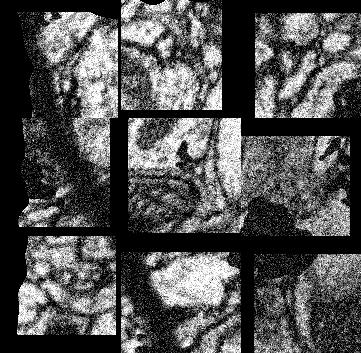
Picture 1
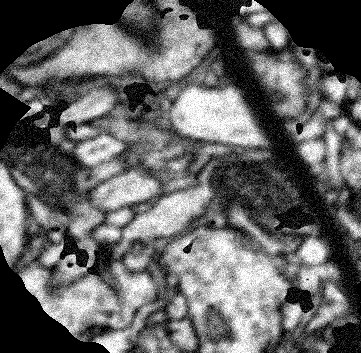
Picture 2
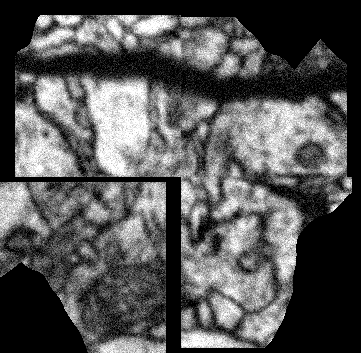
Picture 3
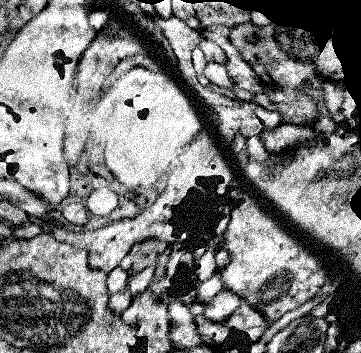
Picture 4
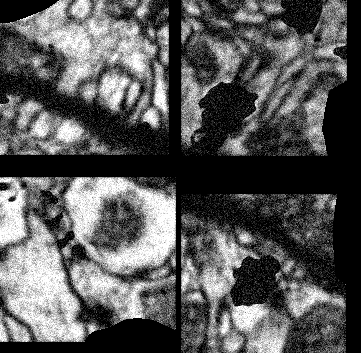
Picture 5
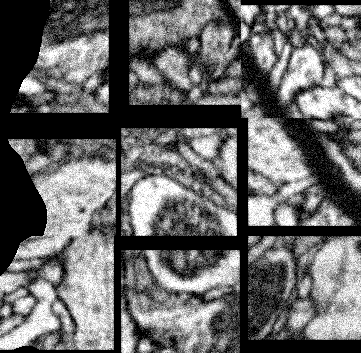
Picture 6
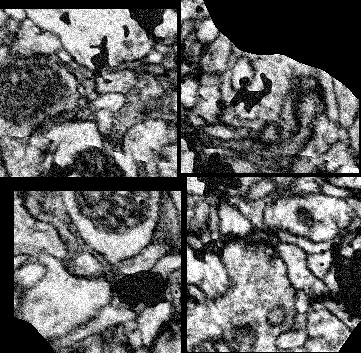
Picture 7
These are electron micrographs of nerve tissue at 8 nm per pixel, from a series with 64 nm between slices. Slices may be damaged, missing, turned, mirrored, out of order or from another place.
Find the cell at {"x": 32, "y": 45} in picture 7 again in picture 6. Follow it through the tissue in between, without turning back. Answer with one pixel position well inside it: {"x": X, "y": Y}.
{"x": 302, "y": 312}

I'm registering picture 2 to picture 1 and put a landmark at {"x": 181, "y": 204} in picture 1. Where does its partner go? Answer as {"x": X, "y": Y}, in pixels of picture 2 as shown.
{"x": 224, "y": 169}

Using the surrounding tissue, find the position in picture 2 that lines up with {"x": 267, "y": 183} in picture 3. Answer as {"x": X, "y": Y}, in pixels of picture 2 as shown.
{"x": 160, "y": 302}

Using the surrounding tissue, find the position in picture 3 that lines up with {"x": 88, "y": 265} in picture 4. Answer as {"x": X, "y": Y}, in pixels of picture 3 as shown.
{"x": 153, "y": 217}

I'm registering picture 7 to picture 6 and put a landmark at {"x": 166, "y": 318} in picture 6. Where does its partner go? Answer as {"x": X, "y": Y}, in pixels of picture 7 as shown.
{"x": 23, "y": 172}

